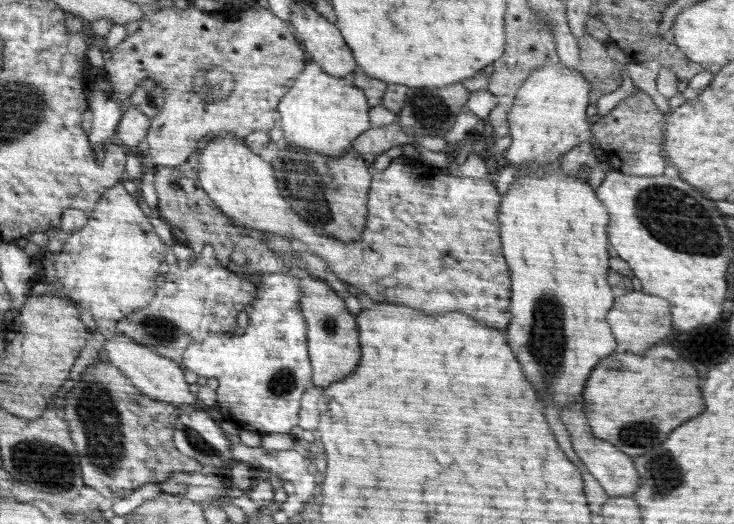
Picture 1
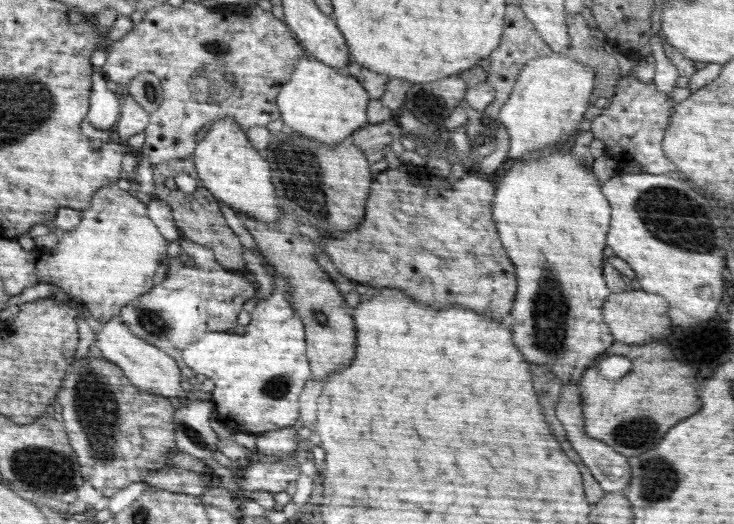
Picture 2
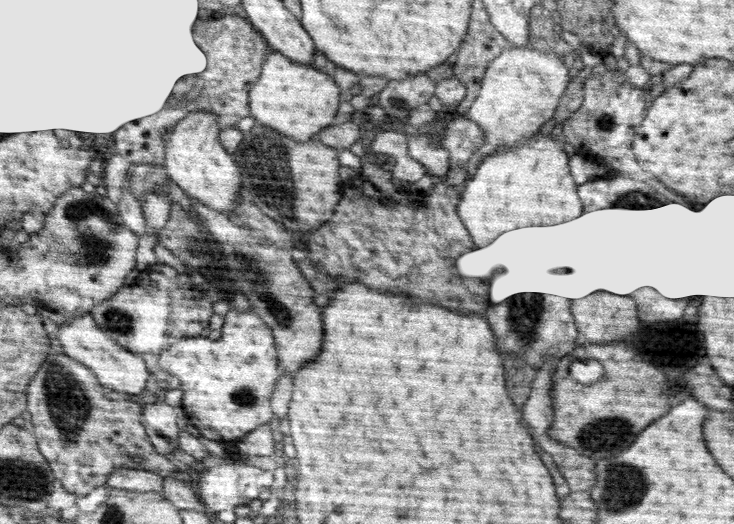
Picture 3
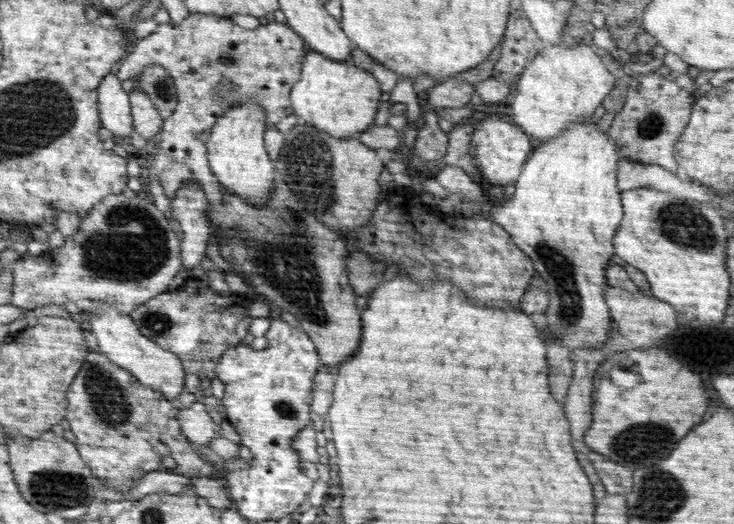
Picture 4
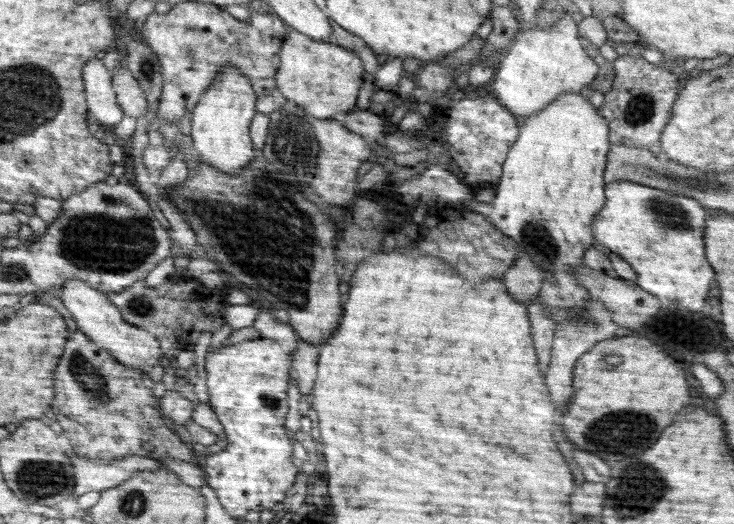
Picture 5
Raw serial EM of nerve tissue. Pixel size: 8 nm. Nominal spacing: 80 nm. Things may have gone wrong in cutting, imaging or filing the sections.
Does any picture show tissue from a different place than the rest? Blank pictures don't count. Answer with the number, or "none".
none

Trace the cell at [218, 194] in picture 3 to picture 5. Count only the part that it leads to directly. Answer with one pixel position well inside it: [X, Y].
[221, 124]

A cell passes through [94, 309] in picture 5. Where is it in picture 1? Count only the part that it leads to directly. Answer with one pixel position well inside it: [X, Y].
[160, 378]

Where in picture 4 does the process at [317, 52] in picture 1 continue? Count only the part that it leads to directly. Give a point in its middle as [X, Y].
[298, 1]

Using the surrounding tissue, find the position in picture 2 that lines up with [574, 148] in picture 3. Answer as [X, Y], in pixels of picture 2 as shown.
[603, 145]

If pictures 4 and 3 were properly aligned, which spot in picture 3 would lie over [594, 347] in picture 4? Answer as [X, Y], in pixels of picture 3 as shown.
[551, 340]

